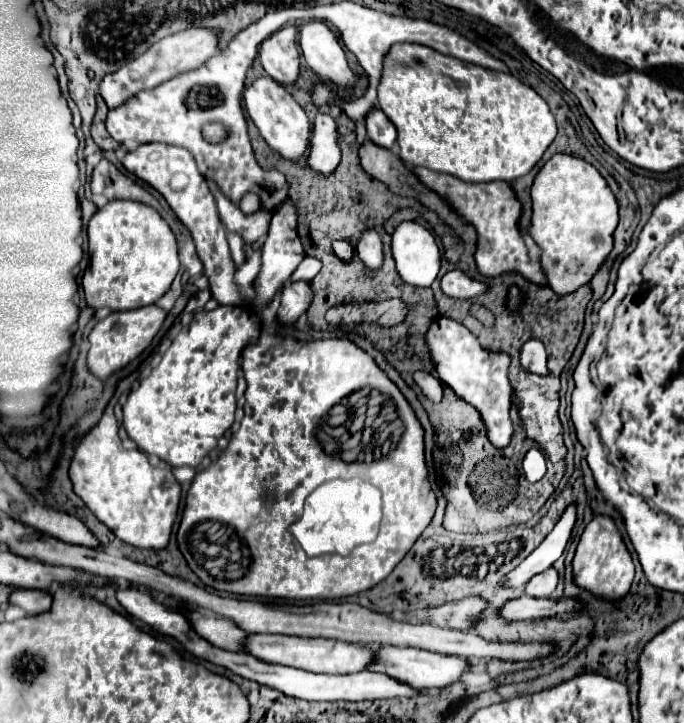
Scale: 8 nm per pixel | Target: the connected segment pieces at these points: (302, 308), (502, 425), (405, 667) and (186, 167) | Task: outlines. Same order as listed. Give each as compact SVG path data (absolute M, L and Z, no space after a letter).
M285 283L285 291L281 291L281 307L279 307L279 323L293 325L297 319L309 309L313 301L313 291L309 283Z
M437 317L433 325L429 327L425 335L427 349L431 353L431 363L435 365L435 375L439 381L443 381L447 387L453 389L453 393L463 399L465 403L473 405L481 421L485 423L487 437L495 447L507 447L511 441L513 425L509 419L509 397L511 397L511 385L507 379L507 367L509 367L509 357L505 353L489 353L481 349L477 337L459 325L453 319L443 319Z
M377 647L377 655L373 657L373 663L369 663L369 671L373 673L385 673L401 683L407 683L411 687L447 687L459 679L463 671L467 671L467 661L453 655L441 655L425 649L413 649L413 647Z
M145 143L139 149L127 153L121 159L121 163L125 165L127 171L135 173L139 179L155 187L165 197L165 201L171 205L171 209L177 213L181 223L189 229L195 241L195 247L197 247L197 255L203 263L203 273L209 279L209 289L213 297L225 305L241 303L241 295L233 283L235 263L231 259L231 251L227 245L225 227L221 225L221 219L217 213L217 201L213 193L209 191L207 181L197 171L193 155L185 147L175 147L167 143Z

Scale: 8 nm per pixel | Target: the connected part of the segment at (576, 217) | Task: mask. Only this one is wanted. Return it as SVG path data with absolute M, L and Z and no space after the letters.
M553 155L543 165L543 169L537 173L533 187L531 187L531 201L533 201L533 213L531 213L529 235L541 249L539 261L541 261L545 279L557 295L573 293L577 287L591 281L595 271L601 267L601 263L613 249L613 231L619 221L617 201L615 201L607 181L601 177L601 173L587 161L577 159L573 155Z

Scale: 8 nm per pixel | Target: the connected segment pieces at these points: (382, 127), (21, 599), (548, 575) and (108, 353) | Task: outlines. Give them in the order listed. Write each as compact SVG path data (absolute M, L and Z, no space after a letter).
M375 109L367 119L365 119L365 127L367 127L367 137L377 143L379 147L391 149L395 145L397 139L397 131L395 125L387 119L387 115L383 115L381 109Z
M19 589L11 595L9 603L25 609L29 615L39 615L51 609L53 595L49 591L39 591L39 589Z
M547 569L539 575L535 575L527 587L525 587L525 595L529 597L549 597L557 587L557 571L555 569Z
M147 305L133 311L113 311L103 321L99 321L89 335L89 355L87 365L91 373L97 377L109 377L123 367L127 367L133 359L137 359L153 341L153 337L163 327L167 311L157 305Z

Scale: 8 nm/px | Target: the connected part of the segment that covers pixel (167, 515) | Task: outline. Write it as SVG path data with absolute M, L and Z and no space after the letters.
M115 399L105 409L101 423L75 447L75 457L69 467L73 491L121 541L141 549L163 549L167 547L177 517L181 485L175 481L171 467L157 469L143 451L123 449L113 405Z

